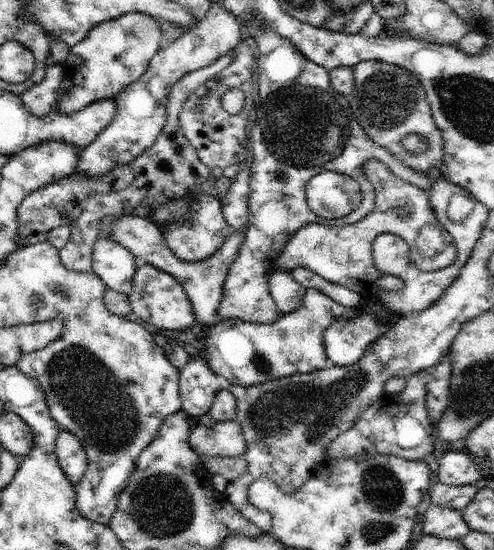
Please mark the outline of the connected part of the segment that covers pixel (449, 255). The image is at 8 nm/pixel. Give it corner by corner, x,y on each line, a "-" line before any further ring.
378,160
366,162
363,167
363,172
374,189
375,198
372,211
370,211
367,216
364,216
364,219
361,219
358,223
347,226
328,227
313,223
301,227
288,240
288,243
285,245
285,251
274,261
274,271
277,270
291,274
294,268
306,268
333,284
340,284
355,291
358,295
366,299
380,292
400,292
404,285
404,281
399,277
383,274
375,266
373,245
379,235
396,234
403,237
409,245
413,264
416,264
420,271
435,272
448,267
455,261
457,254
455,239
434,215
428,190
420,189
408,180
398,177
394,172
389,170
386,164

